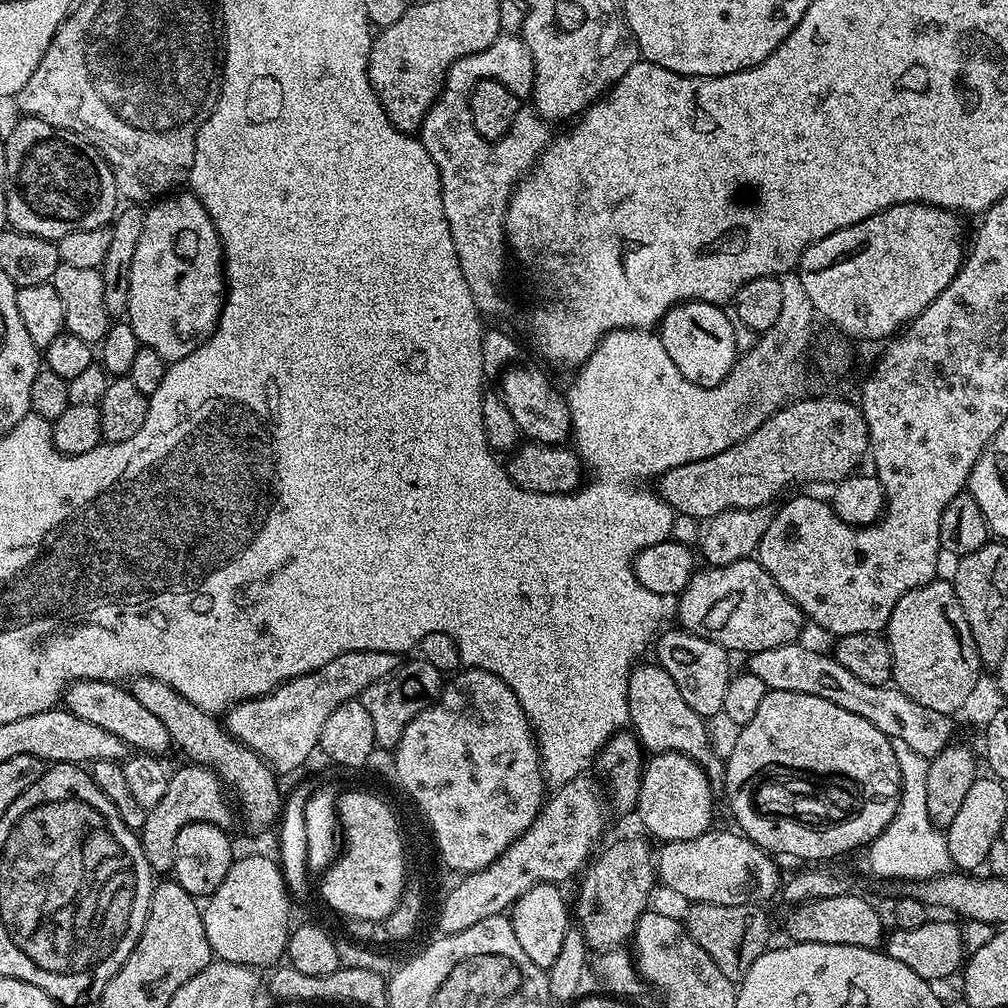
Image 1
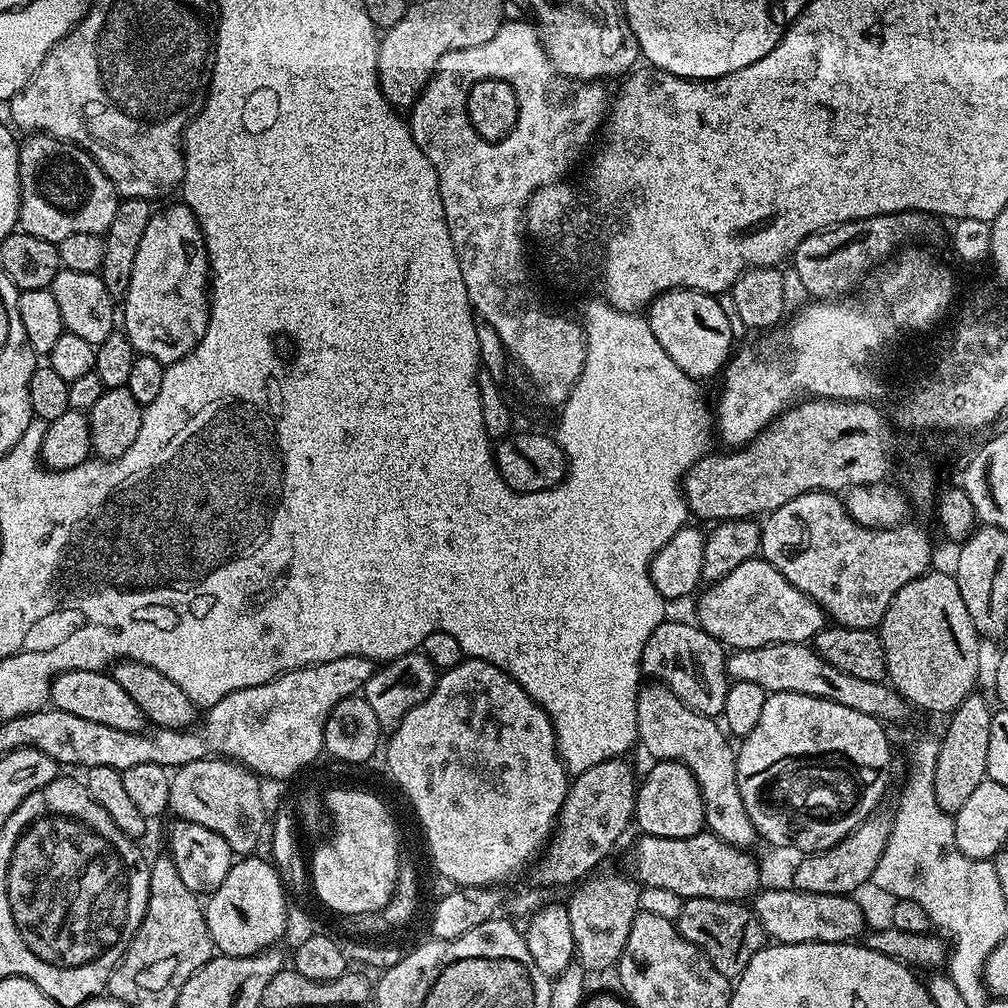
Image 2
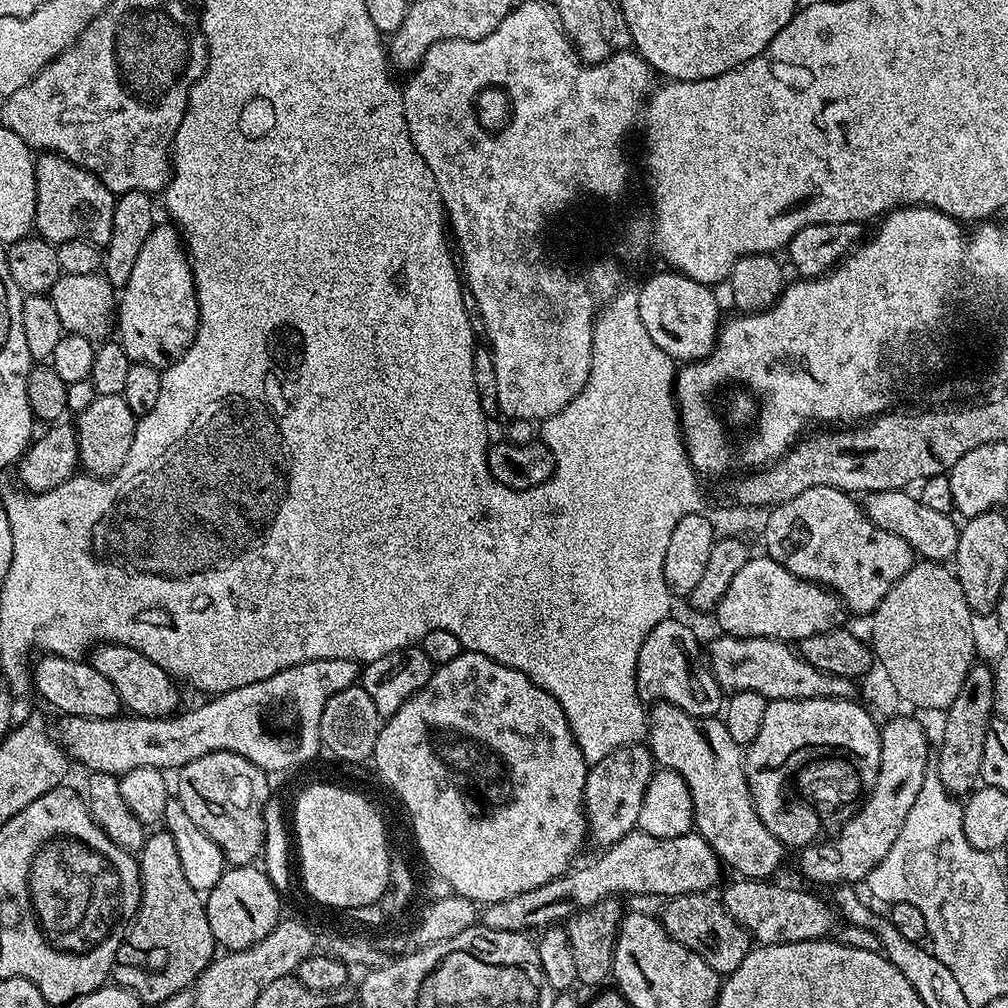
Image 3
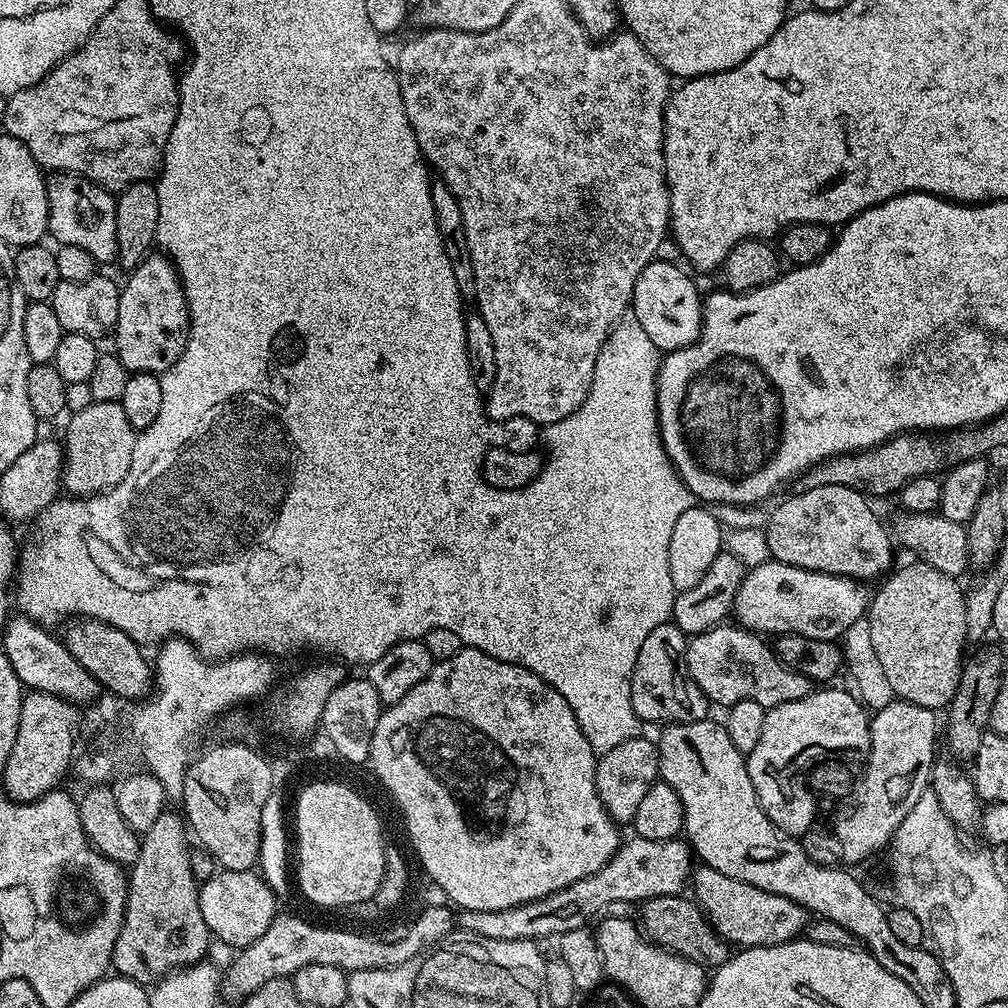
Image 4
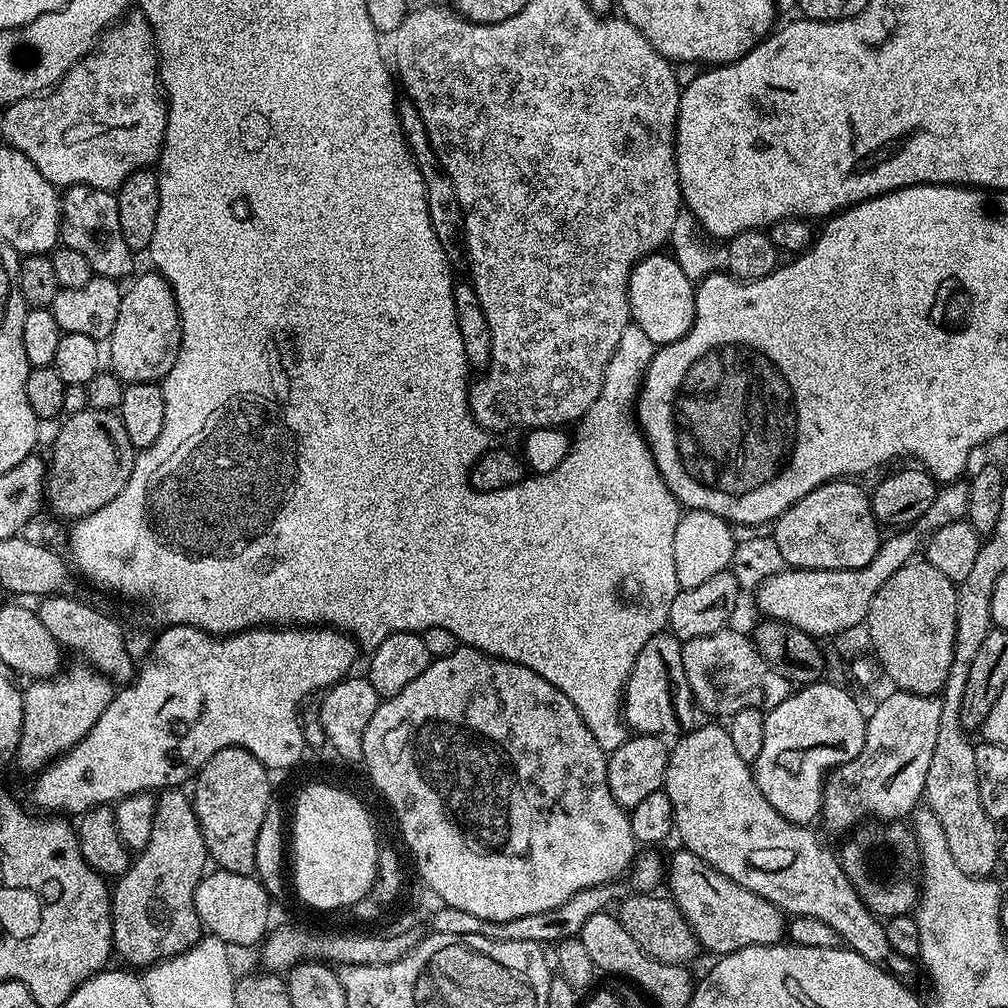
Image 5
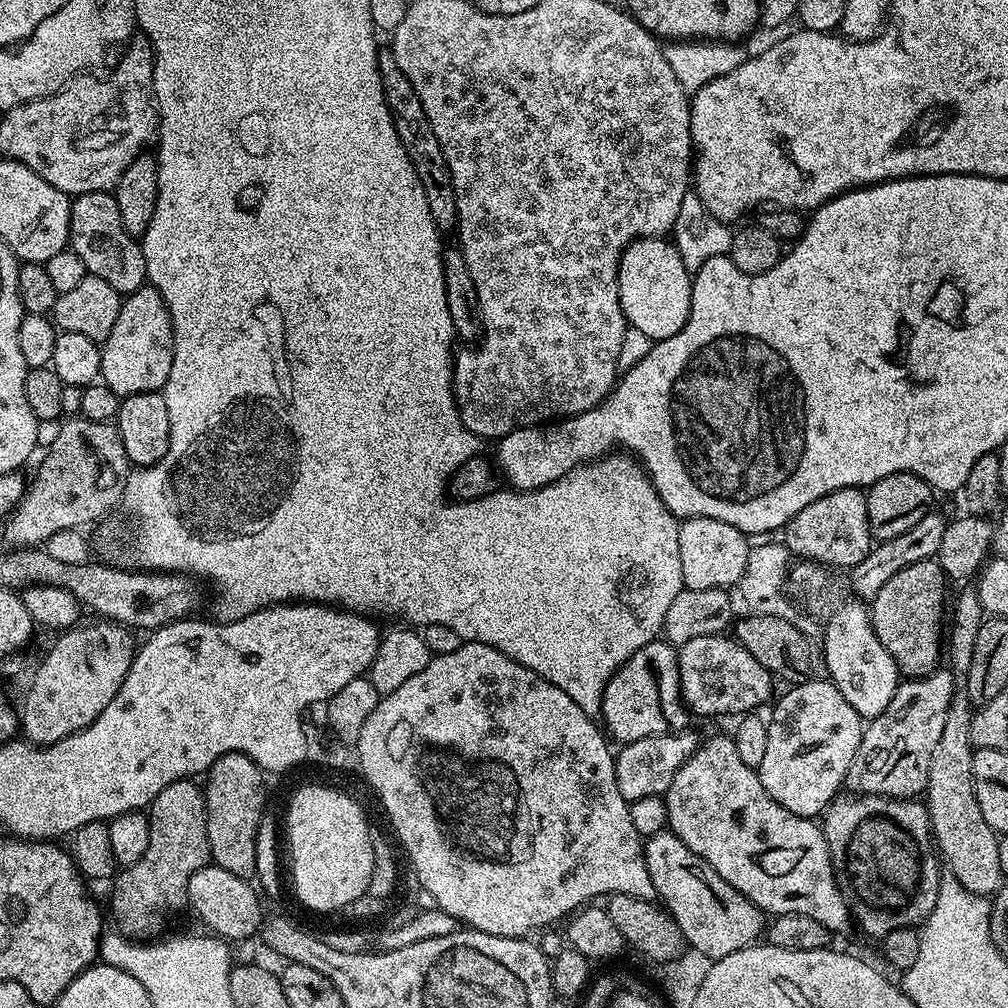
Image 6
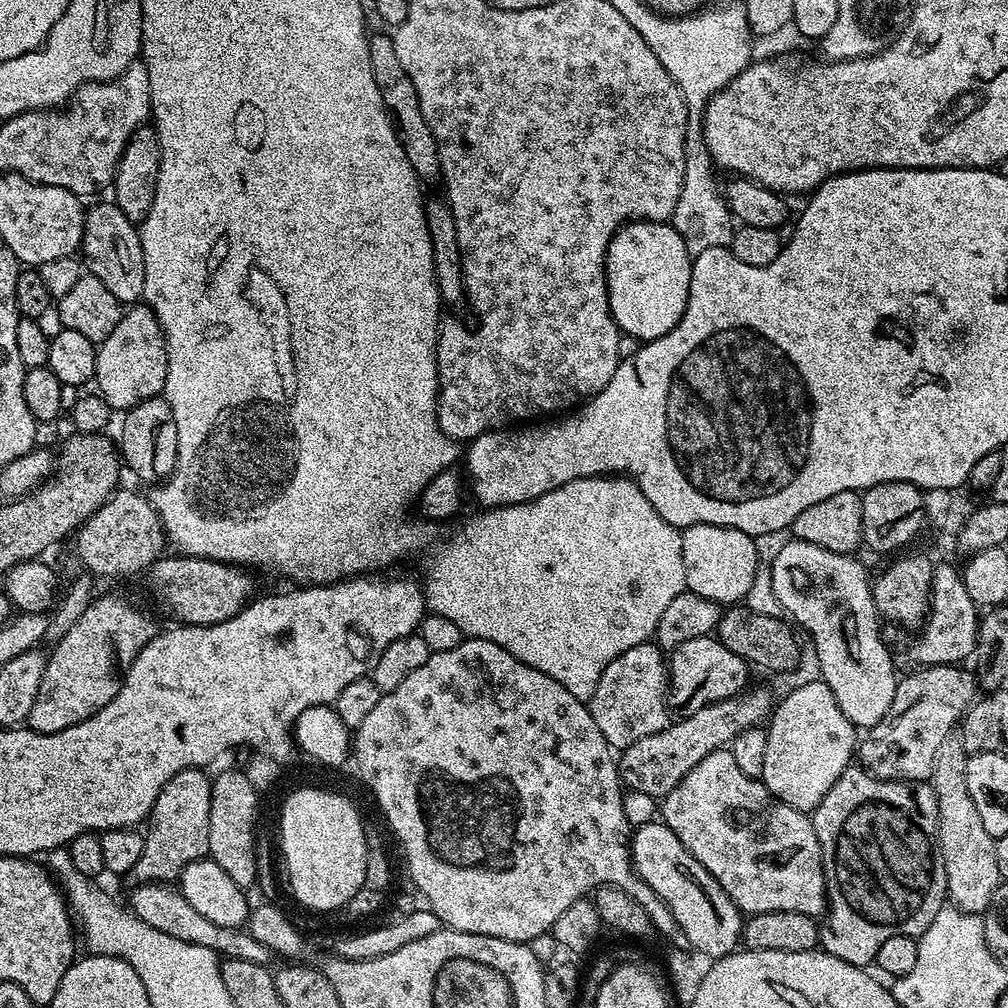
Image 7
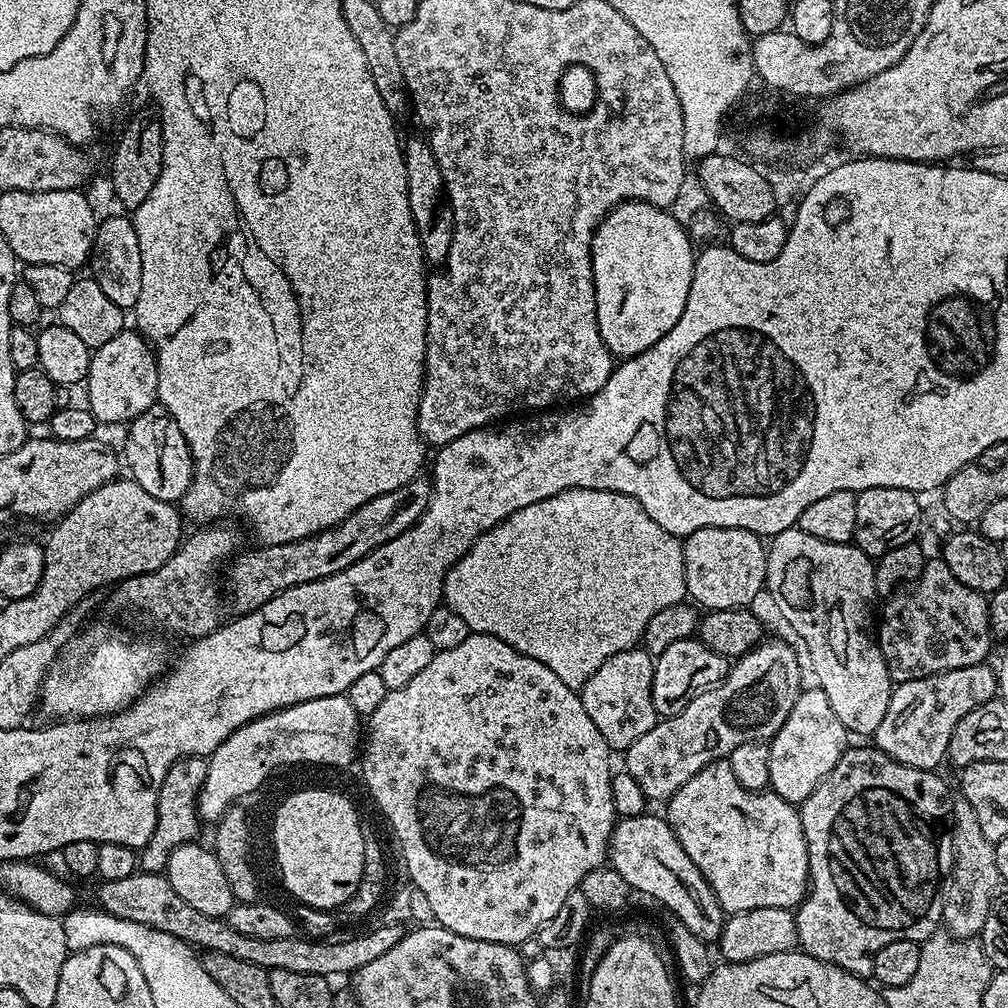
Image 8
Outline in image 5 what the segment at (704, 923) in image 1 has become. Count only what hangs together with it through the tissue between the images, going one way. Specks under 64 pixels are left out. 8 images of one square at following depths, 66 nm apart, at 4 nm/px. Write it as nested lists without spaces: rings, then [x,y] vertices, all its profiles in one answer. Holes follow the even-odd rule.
[[[628,894],[619,901],[618,919],[620,925],[642,946],[642,950],[648,956],[653,956],[655,960],[660,960],[663,964],[683,964],[691,965],[691,960],[696,955],[701,955],[702,949],[694,930],[686,922],[682,910],[667,895],[661,894]]]

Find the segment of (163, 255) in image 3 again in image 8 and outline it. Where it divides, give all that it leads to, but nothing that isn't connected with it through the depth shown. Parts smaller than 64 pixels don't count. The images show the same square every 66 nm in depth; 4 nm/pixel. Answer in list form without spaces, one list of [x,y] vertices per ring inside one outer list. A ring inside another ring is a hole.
[[[136,330],[119,332],[106,346],[92,352],[92,361],[88,367],[88,401],[86,407],[101,424],[127,425],[138,414],[157,403],[158,366],[156,354],[151,344]]]

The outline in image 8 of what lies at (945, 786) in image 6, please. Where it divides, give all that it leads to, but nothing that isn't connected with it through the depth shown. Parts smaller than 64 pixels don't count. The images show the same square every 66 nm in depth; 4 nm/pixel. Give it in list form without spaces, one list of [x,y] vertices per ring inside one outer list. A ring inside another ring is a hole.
[[[962,798],[951,801],[950,831],[952,871],[948,873],[938,897],[942,924],[957,938],[979,937],[984,930],[992,897],[997,895],[1002,884],[998,865],[994,863],[994,843],[986,838],[986,834],[982,834],[982,826],[978,826],[978,818],[974,810],[970,810],[970,802]]]

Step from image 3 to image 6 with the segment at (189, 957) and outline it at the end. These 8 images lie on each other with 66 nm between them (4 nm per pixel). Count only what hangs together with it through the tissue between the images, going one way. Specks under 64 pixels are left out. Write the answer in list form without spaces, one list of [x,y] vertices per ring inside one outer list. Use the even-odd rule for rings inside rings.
[[[189,778],[170,782],[162,794],[152,799],[146,809],[148,825],[150,826],[150,843],[146,846],[146,854],[138,858],[138,862],[121,867],[111,881],[112,916],[116,919],[115,927],[141,942],[151,941],[159,937],[168,920],[168,912],[180,912],[188,904],[188,883],[198,870],[209,867],[212,859],[210,838],[206,830],[206,802],[204,790],[195,779]]]

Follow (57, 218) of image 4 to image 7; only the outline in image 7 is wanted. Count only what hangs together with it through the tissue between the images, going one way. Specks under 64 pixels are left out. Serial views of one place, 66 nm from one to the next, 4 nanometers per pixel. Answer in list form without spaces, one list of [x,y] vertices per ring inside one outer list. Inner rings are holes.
[[[115,202],[96,204],[85,211],[80,252],[83,267],[94,278],[98,278],[98,282],[102,282],[102,286],[106,286],[106,290],[110,290],[110,294],[114,294],[121,305],[131,306],[143,297],[146,274],[140,234],[137,225],[132,224],[126,214],[122,214]]]

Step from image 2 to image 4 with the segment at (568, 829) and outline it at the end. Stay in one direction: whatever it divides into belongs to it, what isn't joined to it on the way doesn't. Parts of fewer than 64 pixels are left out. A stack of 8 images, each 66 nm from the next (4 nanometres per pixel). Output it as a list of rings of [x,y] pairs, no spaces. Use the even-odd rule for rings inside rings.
[[[637,734],[622,746],[614,746],[614,750],[603,753],[596,761],[596,785],[598,794],[610,814],[610,818],[616,821],[617,825],[631,825],[632,819],[638,814],[638,805],[642,798],[658,782],[660,774],[660,749],[655,743],[652,744],[644,737],[644,734]]]

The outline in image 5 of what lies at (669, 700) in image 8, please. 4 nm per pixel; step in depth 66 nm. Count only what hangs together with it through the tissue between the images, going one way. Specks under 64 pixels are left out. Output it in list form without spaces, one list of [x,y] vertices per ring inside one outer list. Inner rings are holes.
[[[726,627],[721,632],[683,641],[683,645],[682,666],[686,670],[686,682],[690,682],[692,699],[695,700],[696,707],[701,713],[709,712],[712,715],[709,717],[730,718],[738,714],[738,710],[751,708],[767,710],[786,702],[786,698],[790,698],[793,694],[792,681],[782,678],[782,674],[778,674],[778,670],[774,670],[774,666],[770,666],[770,662],[766,662],[762,654],[758,654],[756,643],[752,641],[751,635],[735,633],[734,630]]]

